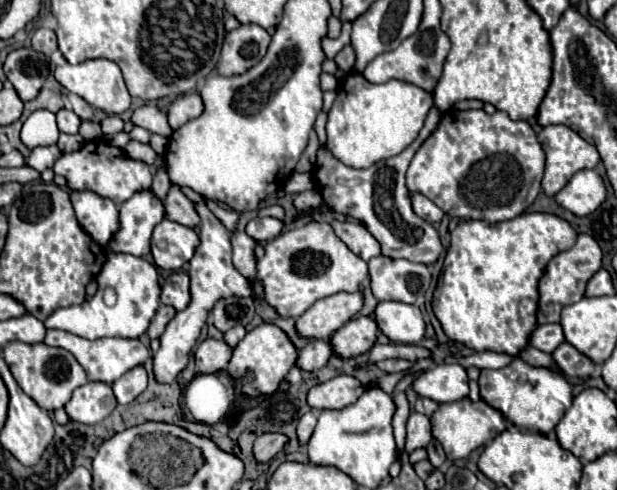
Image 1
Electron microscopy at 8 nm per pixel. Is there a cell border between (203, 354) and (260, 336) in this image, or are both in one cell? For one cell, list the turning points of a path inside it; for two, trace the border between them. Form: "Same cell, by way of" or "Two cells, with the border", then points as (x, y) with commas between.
Two cells, with the border (226, 370), (230, 358), (233, 354), (233, 348)

